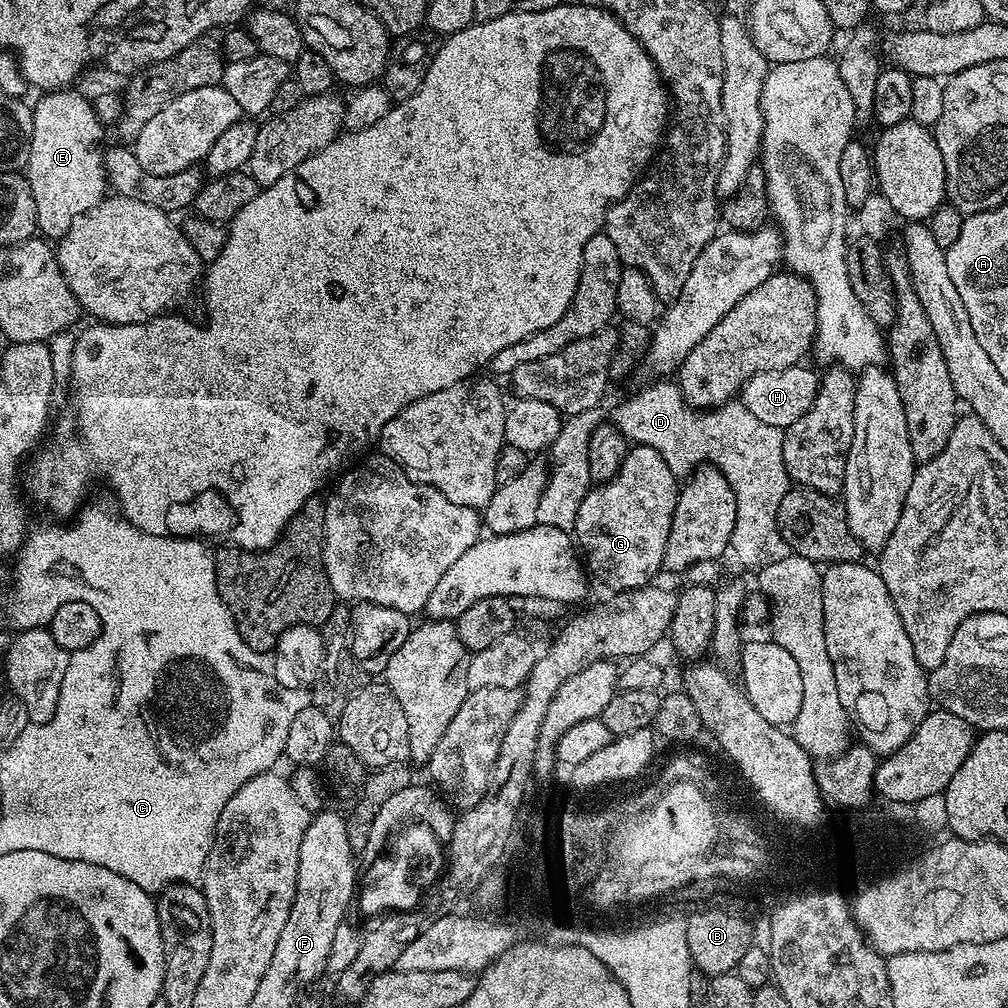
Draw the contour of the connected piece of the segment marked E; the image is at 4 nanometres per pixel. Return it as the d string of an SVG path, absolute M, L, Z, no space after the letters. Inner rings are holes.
M76 90L43 93L39 97L41 100L32 108L32 141L26 175L30 190L34 194L39 235L52 242L59 241L61 236L68 233L70 226L79 216L98 206L106 196L105 149L100 148L106 128L96 116L93 101L87 100L80 92L72 91Z

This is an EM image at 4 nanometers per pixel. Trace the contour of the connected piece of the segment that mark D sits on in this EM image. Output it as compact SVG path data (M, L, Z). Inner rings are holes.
M660 378L655 381L653 388L644 388L637 396L632 396L629 400L624 400L610 416L611 423L616 425L619 432L633 445L641 444L642 446L650 446L654 450L658 450L658 454L662 454L666 466L670 466L670 470L678 478L687 478L701 466L711 466L721 472L726 478L726 482L730 482L730 486L734 490L734 498L736 499L736 517L734 518L734 534L732 535L732 543L730 545L731 555L736 555L736 560L744 568L752 568L751 570L759 570L770 566L770 562L779 562L782 558L786 558L790 554L790 549L786 538L782 538L780 533L780 523L778 522L778 510L782 506L782 498L786 498L790 487L788 479L788 471L786 470L786 462L782 458L782 442L784 441L784 429L778 426L766 426L766 422L760 422L758 418L754 418L754 414L750 414L750 410L746 410L746 406L742 402L729 402L723 404L721 408L711 410L701 410L692 408L684 401L684 395L680 393L677 381L672 378Z

